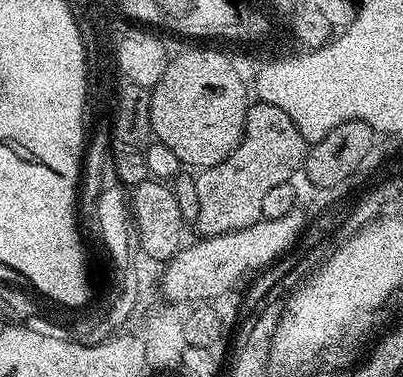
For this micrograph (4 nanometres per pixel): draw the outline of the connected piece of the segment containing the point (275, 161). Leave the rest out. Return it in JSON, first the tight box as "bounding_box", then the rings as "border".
{"bounding_box":[194,101,306,234],"border":[[[257,101],[249,105],[244,139],[222,160],[222,164],[201,169],[195,175],[198,188],[198,216],[194,223],[199,231],[203,226],[216,228],[216,234],[225,234],[253,226],[261,221],[262,196],[278,184],[289,181],[292,173],[301,169],[306,153],[304,137],[298,132],[294,120],[274,108],[274,104]]]}

